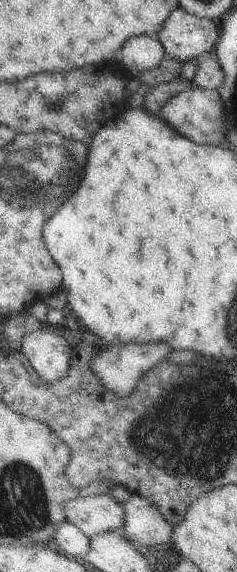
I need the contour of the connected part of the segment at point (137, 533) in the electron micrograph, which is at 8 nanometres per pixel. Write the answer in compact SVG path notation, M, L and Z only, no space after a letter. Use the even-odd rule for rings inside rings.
M133 493L126 507L127 527L124 527L123 532L131 541L146 545L149 549L162 543L171 545L177 525L163 515L159 505L151 503L139 493Z

